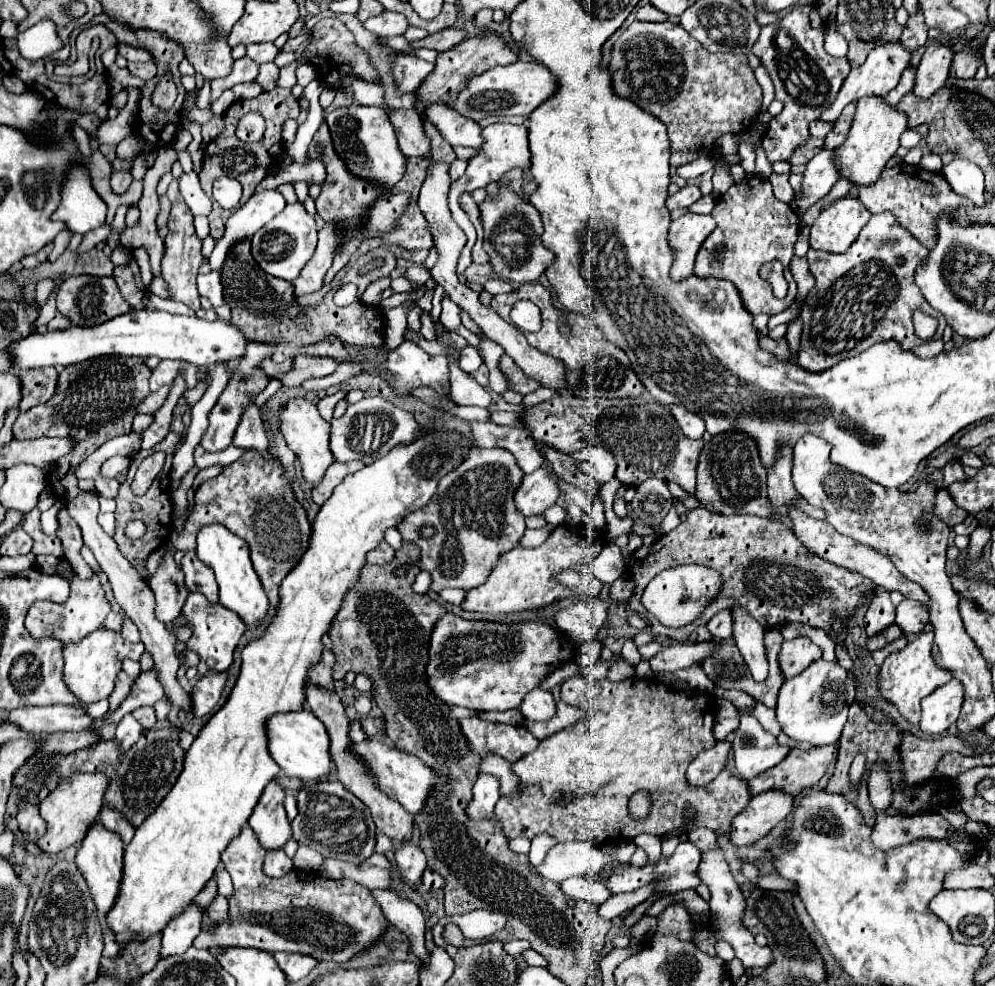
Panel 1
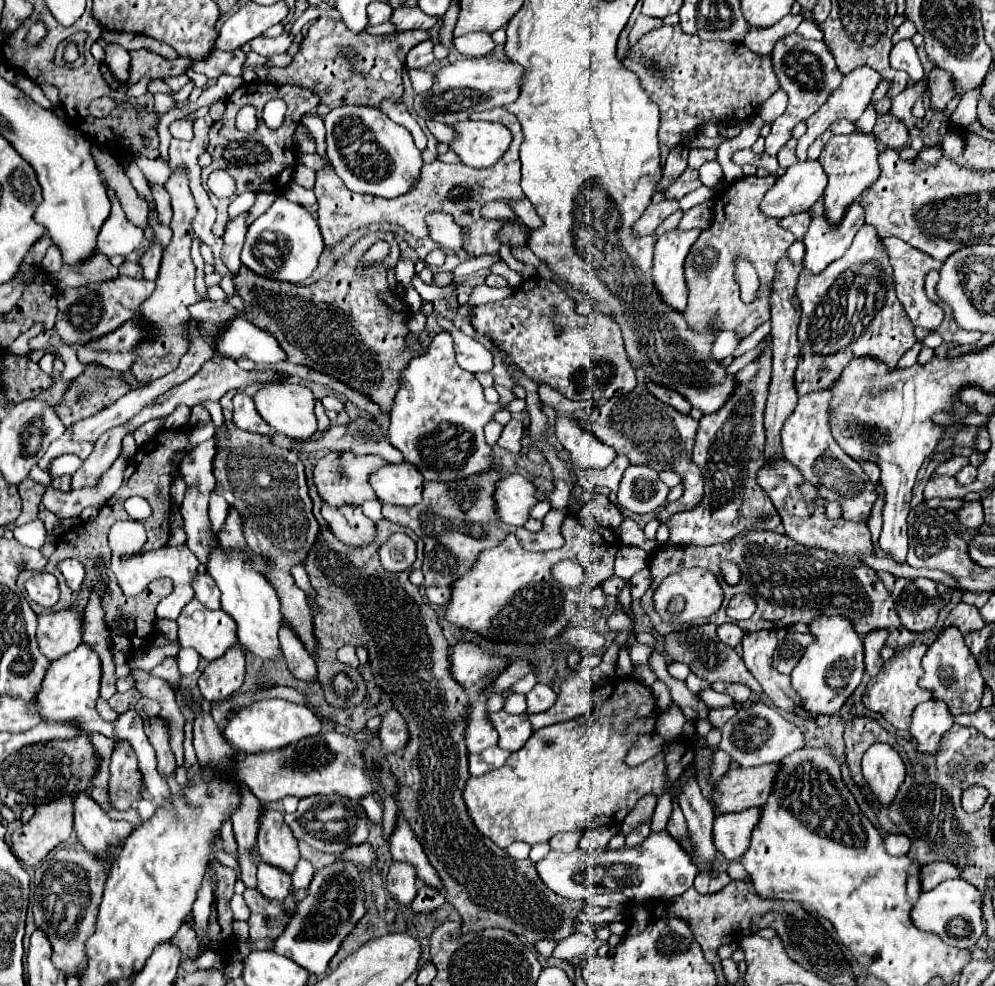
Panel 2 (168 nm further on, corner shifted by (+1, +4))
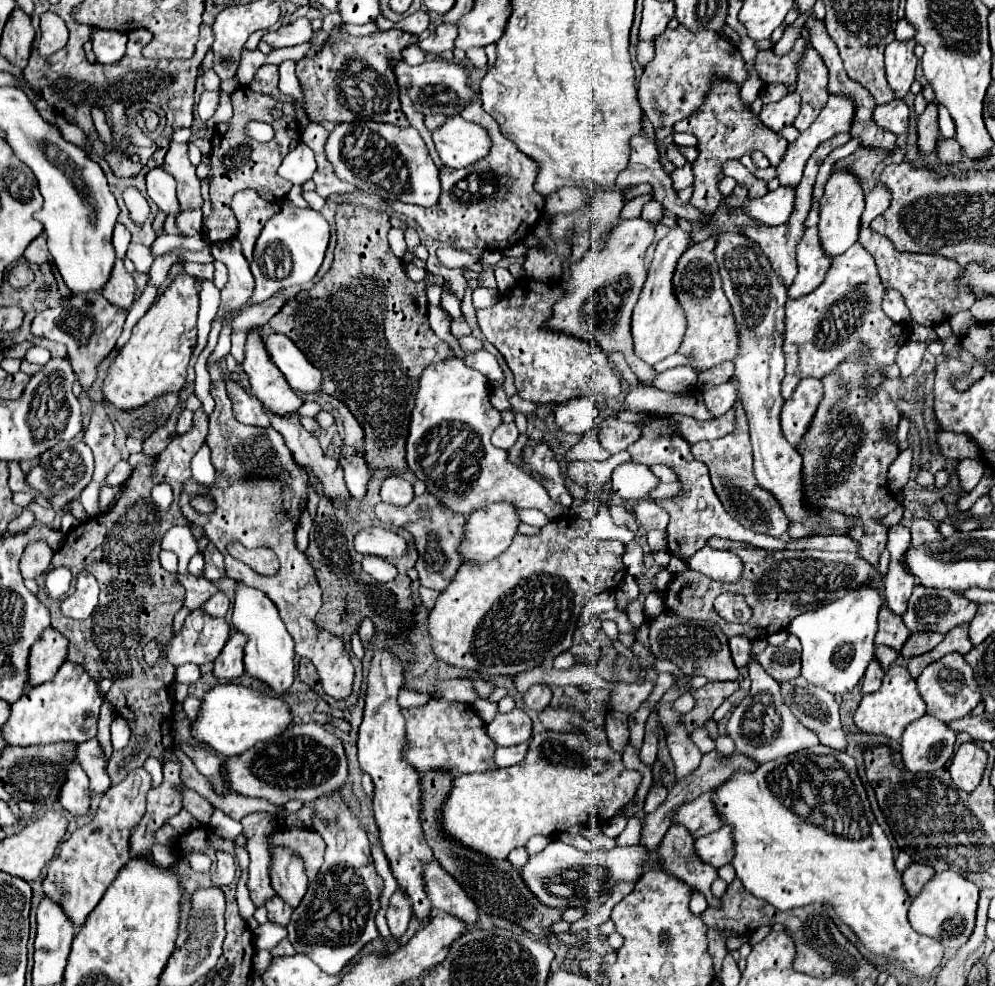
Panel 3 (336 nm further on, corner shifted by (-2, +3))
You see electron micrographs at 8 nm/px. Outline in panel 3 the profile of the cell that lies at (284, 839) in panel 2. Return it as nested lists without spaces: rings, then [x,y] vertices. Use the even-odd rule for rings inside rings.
[[[274,848],[274,860],[272,860],[272,886],[276,894],[290,906],[296,908],[306,890],[308,890],[308,878],[304,874],[302,860],[292,852],[284,848]]]

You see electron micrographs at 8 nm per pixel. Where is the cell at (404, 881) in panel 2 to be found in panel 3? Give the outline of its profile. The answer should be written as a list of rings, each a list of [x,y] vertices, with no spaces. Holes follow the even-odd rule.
[[[396,890],[392,894],[390,906],[386,910],[388,928],[390,928],[390,932],[392,932],[392,936],[396,940],[406,932],[410,918],[412,918],[412,914],[410,914],[410,902],[406,902],[406,894],[402,894],[400,890]]]

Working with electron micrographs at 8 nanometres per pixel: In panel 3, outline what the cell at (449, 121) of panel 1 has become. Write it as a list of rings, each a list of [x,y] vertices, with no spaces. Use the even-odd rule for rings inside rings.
[[[410,44],[408,48],[404,48],[404,50],[402,50],[402,58],[404,58],[410,66],[414,66],[414,64],[424,62],[424,60],[426,60],[426,54],[424,54],[424,52],[420,52],[416,44]]]

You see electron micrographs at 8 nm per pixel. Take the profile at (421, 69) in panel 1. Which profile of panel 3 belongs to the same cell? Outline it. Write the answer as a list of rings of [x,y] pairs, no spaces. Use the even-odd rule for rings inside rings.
[[[442,22],[442,24],[438,24],[436,30],[434,30],[428,38],[424,38],[418,46],[420,46],[426,54],[440,54],[440,52],[444,52],[444,50],[452,50],[452,48],[454,48],[456,36],[458,36],[456,24],[446,24],[446,22]]]

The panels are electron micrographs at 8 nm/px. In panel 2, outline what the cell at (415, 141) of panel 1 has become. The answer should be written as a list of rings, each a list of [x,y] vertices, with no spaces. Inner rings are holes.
[[[433,211],[425,217],[429,237],[443,249],[443,251],[459,251],[461,245],[461,229],[455,225],[455,219],[449,213]]]

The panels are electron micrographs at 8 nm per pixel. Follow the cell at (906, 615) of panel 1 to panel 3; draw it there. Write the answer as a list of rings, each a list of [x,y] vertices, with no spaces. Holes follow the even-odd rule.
[[[914,586],[910,606],[902,620],[912,632],[946,634],[960,624],[968,624],[974,618],[976,608],[978,604],[952,590],[922,590],[922,586]]]

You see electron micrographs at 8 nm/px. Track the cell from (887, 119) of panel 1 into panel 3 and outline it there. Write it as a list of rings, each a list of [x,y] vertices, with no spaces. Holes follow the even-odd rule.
[[[842,170],[834,172],[824,186],[824,196],[820,200],[820,222],[818,222],[818,236],[822,242],[822,250],[828,258],[844,254],[858,240],[862,210],[864,210],[864,192],[858,180],[850,172]]]

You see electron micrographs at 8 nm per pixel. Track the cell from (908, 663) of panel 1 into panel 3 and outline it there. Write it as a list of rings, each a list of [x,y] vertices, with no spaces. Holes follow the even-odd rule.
[[[894,664],[884,674],[880,690],[866,694],[862,698],[858,710],[854,712],[854,724],[858,730],[866,734],[882,734],[892,740],[900,740],[904,728],[910,722],[922,718],[924,714],[926,714],[926,704],[922,704],[922,698],[916,694],[916,680],[912,680],[910,674],[906,674],[906,666]]]

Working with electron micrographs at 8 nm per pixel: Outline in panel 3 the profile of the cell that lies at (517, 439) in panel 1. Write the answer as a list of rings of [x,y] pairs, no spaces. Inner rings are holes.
[[[510,422],[510,424],[500,424],[494,434],[492,434],[492,444],[496,448],[502,448],[502,450],[510,450],[514,446],[518,438],[518,430],[516,430],[516,424]]]

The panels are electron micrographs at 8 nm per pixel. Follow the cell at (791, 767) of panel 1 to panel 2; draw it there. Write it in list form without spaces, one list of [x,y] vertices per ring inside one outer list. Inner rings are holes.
[[[769,763],[749,769],[745,767],[729,769],[715,785],[713,793],[715,811],[737,813],[755,805],[765,805],[765,801],[773,791],[777,773],[779,773],[779,763]]]

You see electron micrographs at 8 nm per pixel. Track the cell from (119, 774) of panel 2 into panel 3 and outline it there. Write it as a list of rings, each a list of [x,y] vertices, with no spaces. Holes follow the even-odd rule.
[[[136,768],[122,784],[108,788],[92,822],[84,828],[76,828],[60,846],[58,856],[52,858],[48,866],[48,878],[44,880],[44,896],[50,894],[54,900],[62,902],[62,908],[66,914],[70,914],[70,920],[76,928],[82,926],[108,886],[116,880],[118,870],[128,862],[126,846],[130,844],[134,826],[138,826],[144,814],[150,782],[150,774],[144,768]]]

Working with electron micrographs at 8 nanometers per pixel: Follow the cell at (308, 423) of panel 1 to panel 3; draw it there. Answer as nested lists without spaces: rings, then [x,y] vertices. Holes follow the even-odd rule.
[[[252,328],[246,332],[246,348],[242,370],[250,378],[250,392],[274,414],[292,414],[302,406],[300,396],[290,390],[284,374],[272,362],[266,344],[264,328]]]

